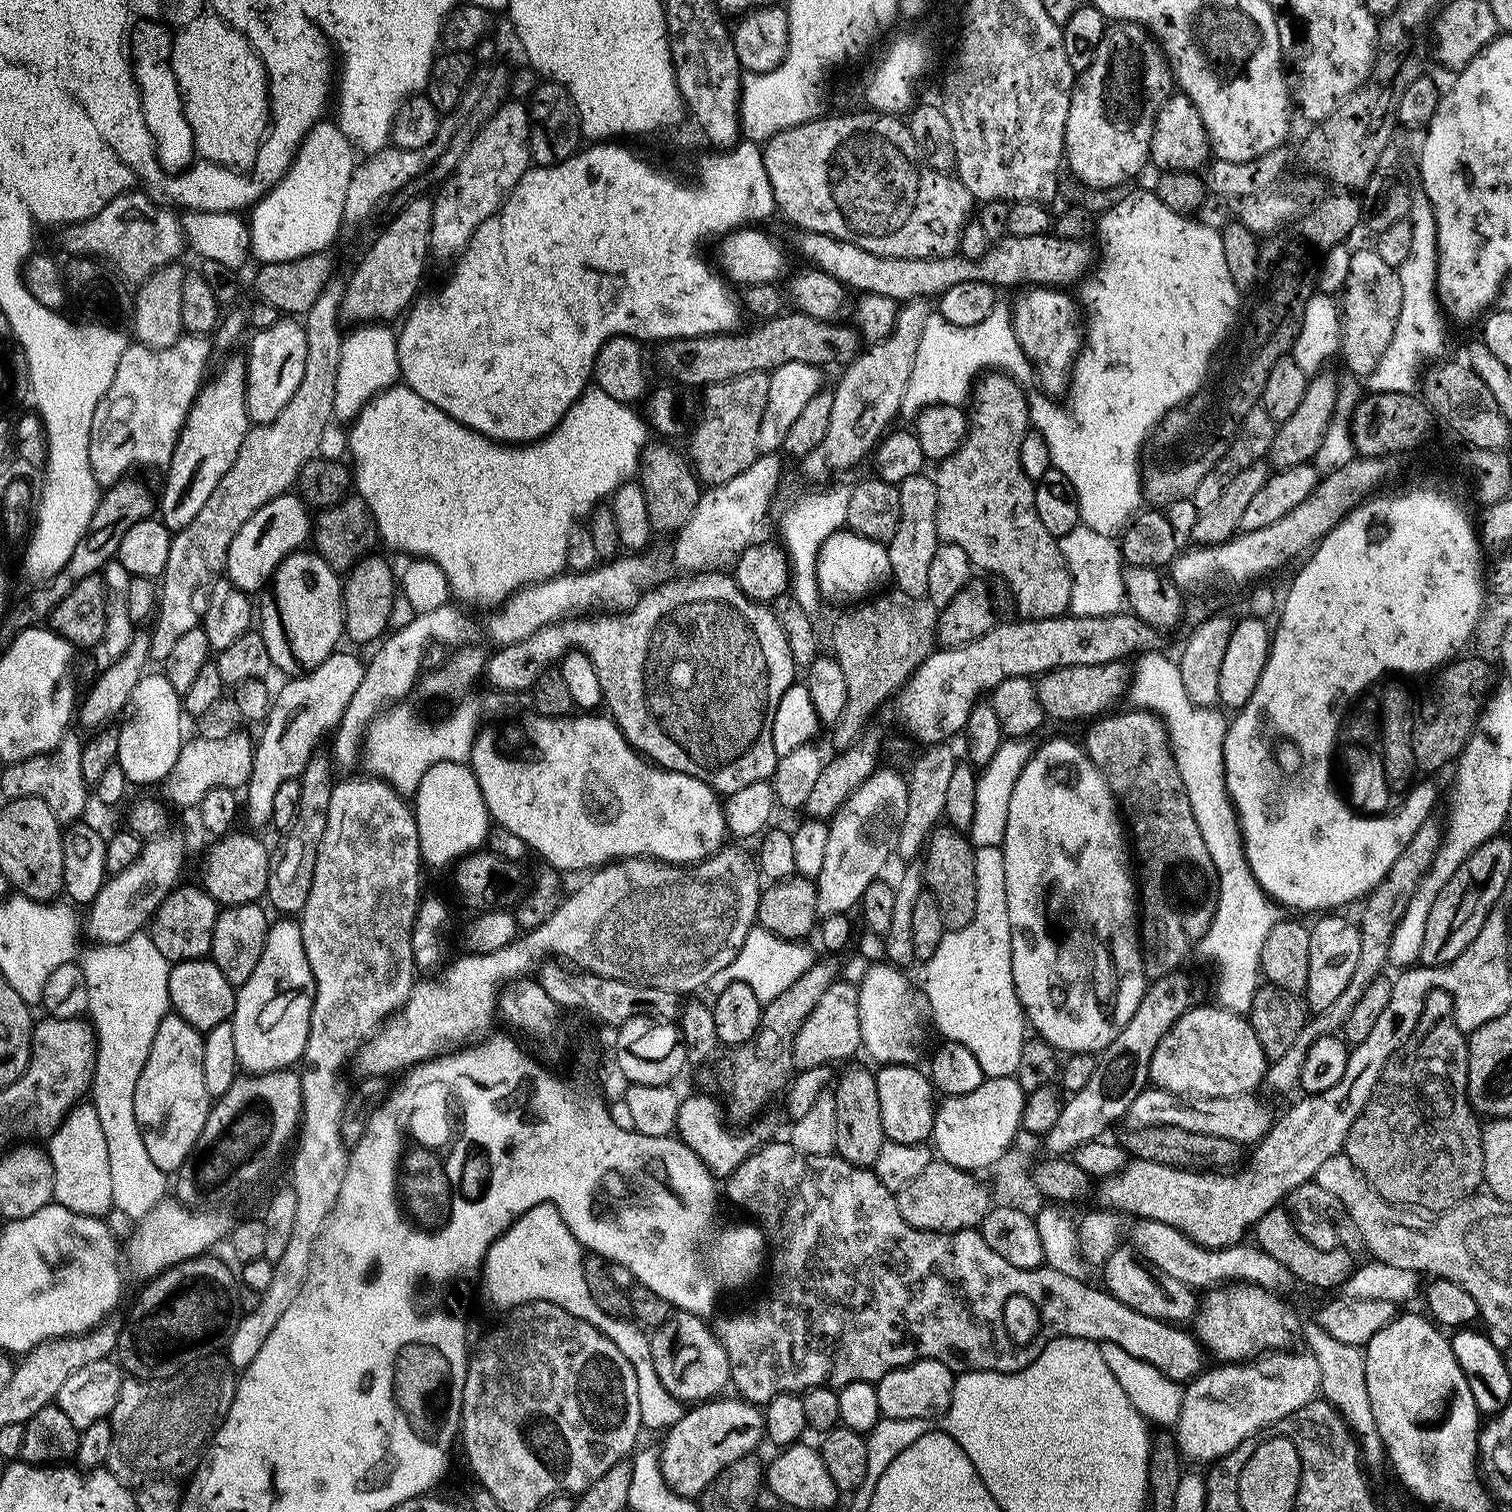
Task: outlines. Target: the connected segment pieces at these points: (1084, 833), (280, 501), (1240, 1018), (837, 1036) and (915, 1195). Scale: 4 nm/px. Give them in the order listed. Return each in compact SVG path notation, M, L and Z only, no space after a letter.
M1052 740L1049 744L1039 745L1036 755L1018 778L1017 788L1010 801L1009 824L1002 851L1006 862L1006 903L1008 917L1012 923L1012 969L1016 993L1026 1013L1027 1023L1031 1027L1033 1024L1036 1027L1035 1035L1046 1041L1051 1048L1055 1048L1057 1053L1100 1054L1103 1048L1108 1048L1111 1044L1113 1047L1130 1026L1150 987L1150 979L1148 980L1147 974L1144 973L1146 956L1142 951L1142 928L1138 923L1138 880L1134 875L1134 860L1130 855L1130 836L1126 831L1118 801L1113 796L1106 778L1096 769L1096 765L1081 745L1079 748L1072 740Z
M285 494L276 500L271 500L266 507L258 510L246 526L234 538L228 555L226 576L231 587L240 589L241 592L255 594L264 587L273 583L276 571L280 565L294 552L301 551L304 544L313 539L314 516L308 504L296 494Z
M1216 1004L1214 1006L1196 1006L1183 1017L1176 1022L1175 1026L1160 1040L1160 1044L1155 1050L1155 1054L1152 1055L1152 1061L1148 1067L1148 1076L1151 1083L1161 1090L1166 1090L1174 1094L1180 1095L1192 1095L1193 1097L1206 1097L1206 1098L1236 1098L1238 1096L1251 1095L1255 1093L1256 1088L1265 1083L1267 1079L1267 1072L1270 1067L1270 1061L1262 1050L1261 1040L1257 1038L1256 1031L1253 1029L1252 1023L1249 1019L1246 1019L1243 1015L1240 1015L1227 1007L1222 1007Z
M837 982L826 994L817 1008L802 1026L796 1038L795 1067L800 1070L814 1070L815 1068L827 1068L836 1066L839 1060L848 1060L856 1051L862 1048L862 1029L859 1021L860 990L855 983Z
M943 1160L933 1161L924 1174L897 1195L903 1218L924 1232L955 1234L981 1227L994 1208L994 1198L973 1173L952 1167Z

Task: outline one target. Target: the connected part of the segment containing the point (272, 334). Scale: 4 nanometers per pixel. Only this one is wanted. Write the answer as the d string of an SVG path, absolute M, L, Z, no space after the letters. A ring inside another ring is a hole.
M294 318L277 319L271 326L260 330L250 344L248 361L247 406L249 419L258 426L275 422L291 398L302 386L306 376L306 361L309 342L304 324Z

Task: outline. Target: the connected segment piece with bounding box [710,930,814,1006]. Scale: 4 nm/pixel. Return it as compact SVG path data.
M764 930L753 931L748 941L744 943L744 948L738 954L738 958L726 970L722 970L724 976L714 974L710 988L713 993L718 994L722 990L726 990L726 986L731 984L745 984L750 986L750 990L754 990L754 994L758 994L761 1004L767 1006L775 1002L780 995L784 994L796 982L796 976L802 978L812 968L814 957L812 957L811 947L804 946L801 952L796 952L799 943L792 943L790 940L781 939L780 943L776 942L780 938L771 932Z

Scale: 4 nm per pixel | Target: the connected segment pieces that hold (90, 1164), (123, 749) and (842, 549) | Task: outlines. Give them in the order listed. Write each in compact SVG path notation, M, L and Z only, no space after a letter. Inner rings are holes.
M80 1104L73 1108L48 1144L51 1146L50 1155L55 1167L55 1201L72 1212L87 1213L97 1218L107 1217L106 1214L115 1207L112 1175L107 1143L94 1106Z
M160 674L160 676L144 675L138 682L138 686L134 687L128 706L124 709L122 715L124 725L118 728L120 745L118 746L117 761L120 769L126 774L129 785L158 783L161 785L167 781L168 775L174 770L174 766L178 766L178 758L186 743L184 724L180 721L180 716L182 717L181 689L167 674Z
M841 530L830 537L824 543L824 549L816 562L816 581L820 584L821 597L827 603L829 600L832 604L844 604L840 606L864 602L875 597L881 590L889 587L892 579L888 548L881 541L857 536L851 530Z

